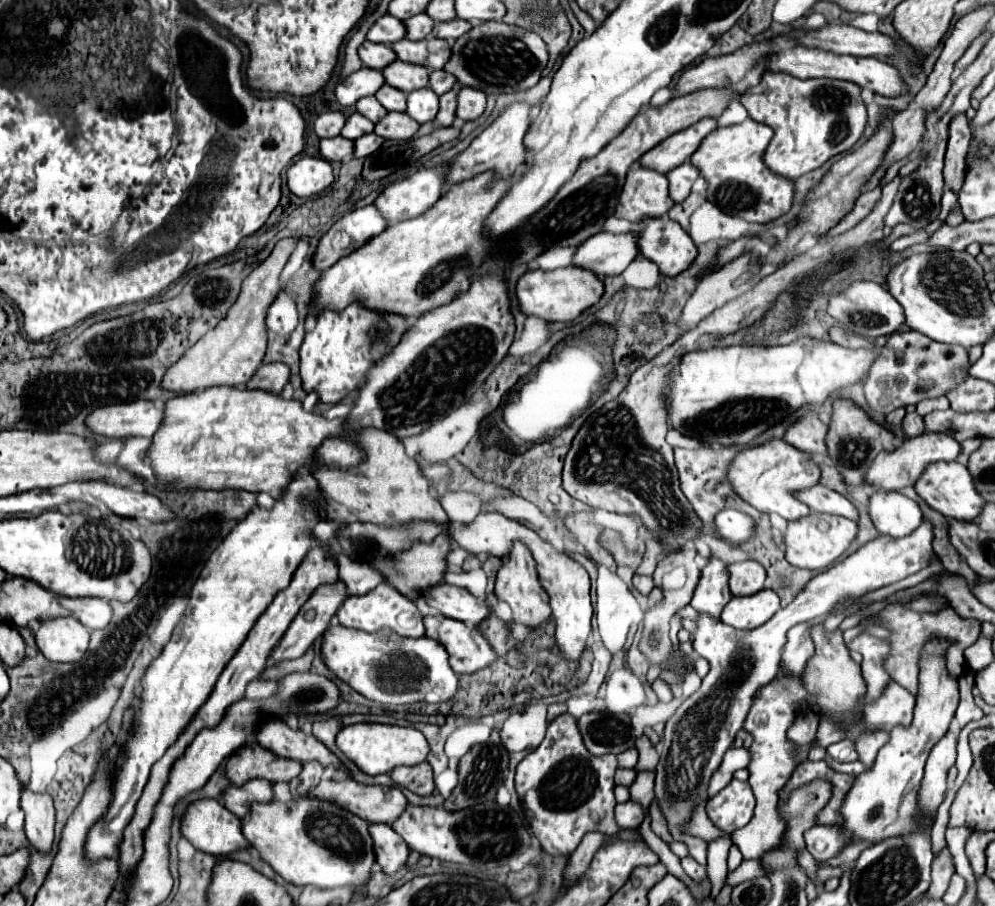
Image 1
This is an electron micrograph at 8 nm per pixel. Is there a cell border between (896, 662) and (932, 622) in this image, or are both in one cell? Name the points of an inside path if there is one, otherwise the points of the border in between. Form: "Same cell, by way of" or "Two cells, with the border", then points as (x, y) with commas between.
Same cell, by way of (919, 646)

